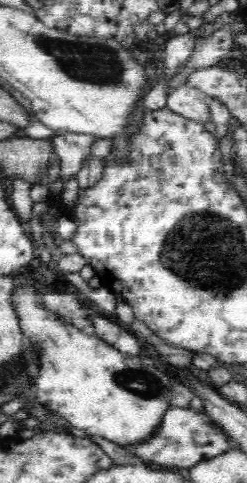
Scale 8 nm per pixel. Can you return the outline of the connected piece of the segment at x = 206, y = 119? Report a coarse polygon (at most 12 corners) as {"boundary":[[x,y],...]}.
{"boundary":[[184,83],[166,92],[166,107],[206,125],[214,124],[208,94]]}

